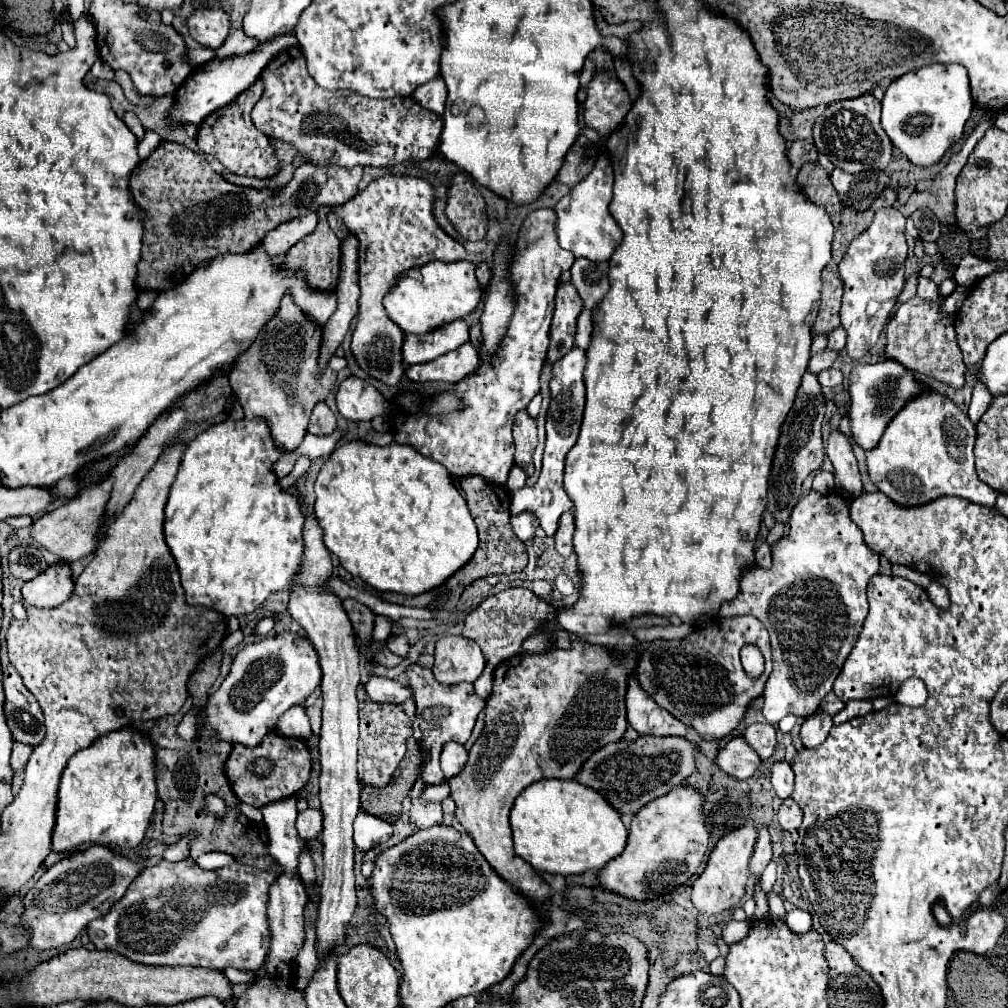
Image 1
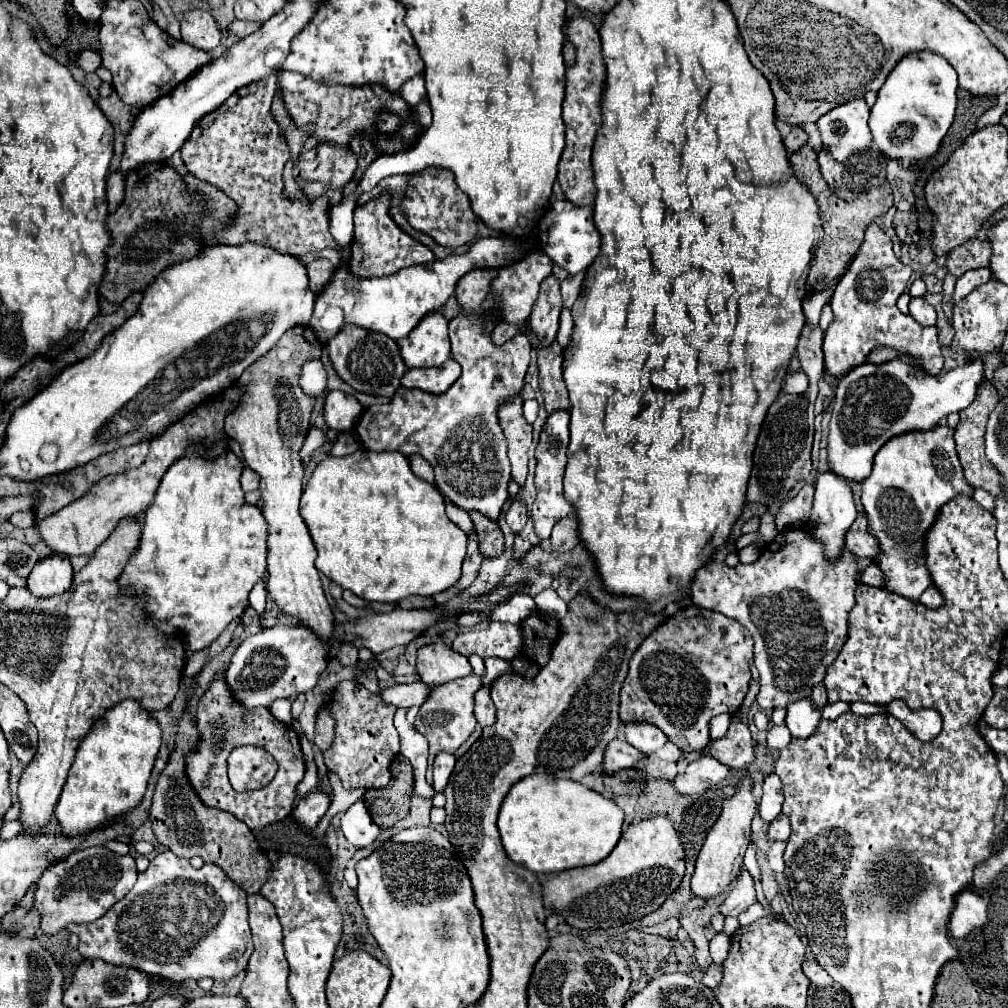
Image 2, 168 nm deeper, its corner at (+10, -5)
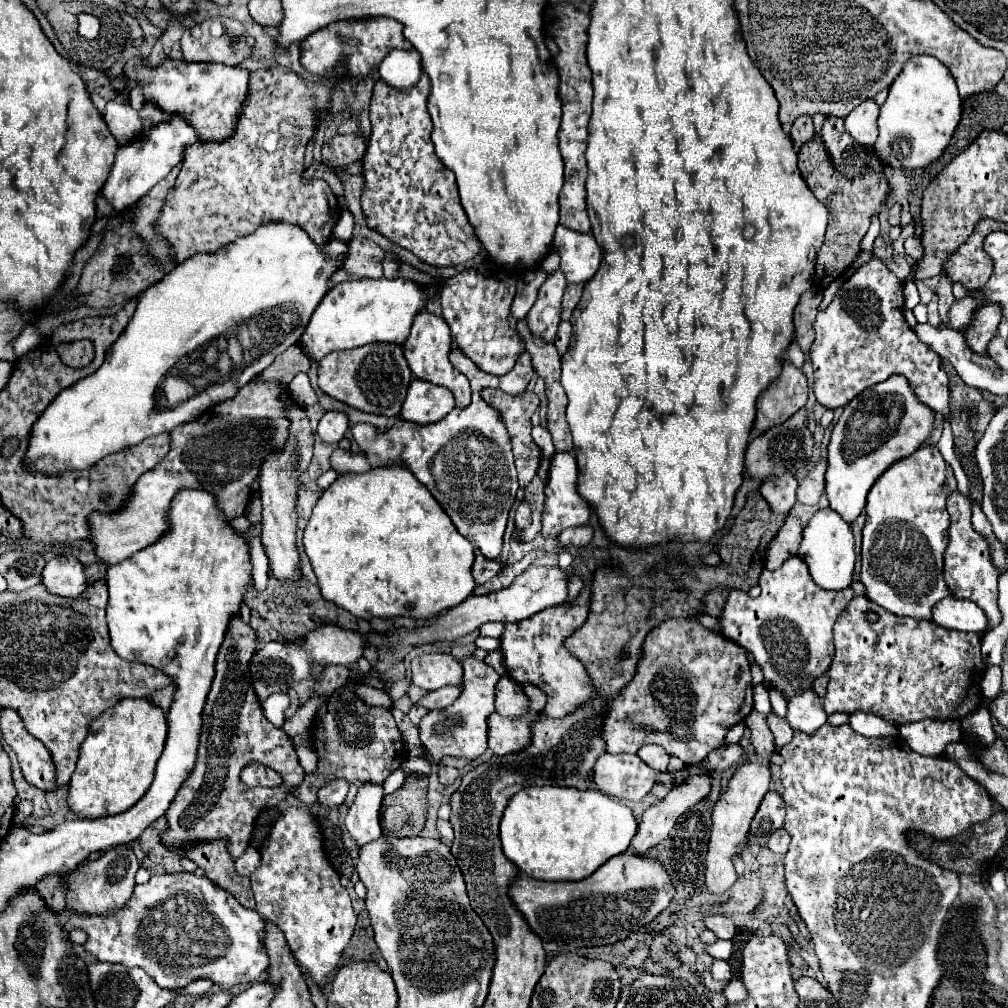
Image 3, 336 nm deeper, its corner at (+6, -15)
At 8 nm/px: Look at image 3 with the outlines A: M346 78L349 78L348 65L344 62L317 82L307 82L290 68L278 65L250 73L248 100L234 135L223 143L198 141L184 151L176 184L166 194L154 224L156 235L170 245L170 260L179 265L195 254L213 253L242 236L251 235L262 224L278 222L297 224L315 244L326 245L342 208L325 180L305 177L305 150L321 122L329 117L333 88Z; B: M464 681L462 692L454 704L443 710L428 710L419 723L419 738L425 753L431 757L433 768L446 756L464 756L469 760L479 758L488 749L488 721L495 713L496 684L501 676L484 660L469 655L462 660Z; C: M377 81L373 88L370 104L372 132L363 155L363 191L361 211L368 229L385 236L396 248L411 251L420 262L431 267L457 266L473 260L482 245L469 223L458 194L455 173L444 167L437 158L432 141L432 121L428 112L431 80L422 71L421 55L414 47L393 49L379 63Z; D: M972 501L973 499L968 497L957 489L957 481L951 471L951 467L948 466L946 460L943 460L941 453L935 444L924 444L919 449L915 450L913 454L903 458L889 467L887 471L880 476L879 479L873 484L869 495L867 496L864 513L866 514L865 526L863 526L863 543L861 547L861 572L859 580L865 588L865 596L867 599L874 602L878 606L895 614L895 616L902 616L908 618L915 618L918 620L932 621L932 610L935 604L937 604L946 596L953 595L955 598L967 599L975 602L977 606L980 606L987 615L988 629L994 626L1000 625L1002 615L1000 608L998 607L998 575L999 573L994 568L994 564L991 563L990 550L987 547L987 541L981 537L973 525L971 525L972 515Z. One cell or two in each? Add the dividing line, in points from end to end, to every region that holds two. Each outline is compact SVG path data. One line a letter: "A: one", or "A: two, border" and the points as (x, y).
A: one
B: one
C: two, border (422, 71), (412, 85), (404, 88), (395, 87), (384, 79), (378, 78)
D: two, border (956, 489), (945, 500), (949, 525), (942, 571), (946, 586), (952, 594)

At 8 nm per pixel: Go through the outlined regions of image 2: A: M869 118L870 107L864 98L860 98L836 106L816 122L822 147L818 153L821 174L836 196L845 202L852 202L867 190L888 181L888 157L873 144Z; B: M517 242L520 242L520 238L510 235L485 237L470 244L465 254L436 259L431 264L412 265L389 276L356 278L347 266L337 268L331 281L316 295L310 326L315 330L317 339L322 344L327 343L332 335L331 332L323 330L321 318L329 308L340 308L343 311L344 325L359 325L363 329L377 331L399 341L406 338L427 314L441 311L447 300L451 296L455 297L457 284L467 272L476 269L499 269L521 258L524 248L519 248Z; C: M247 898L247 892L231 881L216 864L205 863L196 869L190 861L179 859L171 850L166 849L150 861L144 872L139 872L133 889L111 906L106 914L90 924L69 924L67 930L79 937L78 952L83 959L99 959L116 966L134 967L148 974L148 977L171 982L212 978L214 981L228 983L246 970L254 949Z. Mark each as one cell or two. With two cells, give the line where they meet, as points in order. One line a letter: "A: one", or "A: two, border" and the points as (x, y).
A: two, border (873, 144), (867, 150), (861, 151), (843, 162), (837, 162), (822, 149)
B: one
C: one

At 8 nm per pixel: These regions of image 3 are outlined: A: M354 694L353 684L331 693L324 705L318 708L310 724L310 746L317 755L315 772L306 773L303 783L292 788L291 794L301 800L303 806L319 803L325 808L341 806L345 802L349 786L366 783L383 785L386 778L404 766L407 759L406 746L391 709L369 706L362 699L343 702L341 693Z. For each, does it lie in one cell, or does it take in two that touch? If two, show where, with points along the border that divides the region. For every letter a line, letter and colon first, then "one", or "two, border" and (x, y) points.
A: two, border (349, 785), (343, 778), (328, 781), (317, 791), (318, 802)

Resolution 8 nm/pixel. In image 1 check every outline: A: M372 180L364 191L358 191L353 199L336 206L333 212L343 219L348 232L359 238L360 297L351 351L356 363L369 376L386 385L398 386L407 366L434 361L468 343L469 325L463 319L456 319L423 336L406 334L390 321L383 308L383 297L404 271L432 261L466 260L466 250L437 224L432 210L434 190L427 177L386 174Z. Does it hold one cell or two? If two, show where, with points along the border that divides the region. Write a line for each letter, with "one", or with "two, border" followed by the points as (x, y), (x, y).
A: two, border (405, 333), (401, 347), (401, 356), (406, 366)

